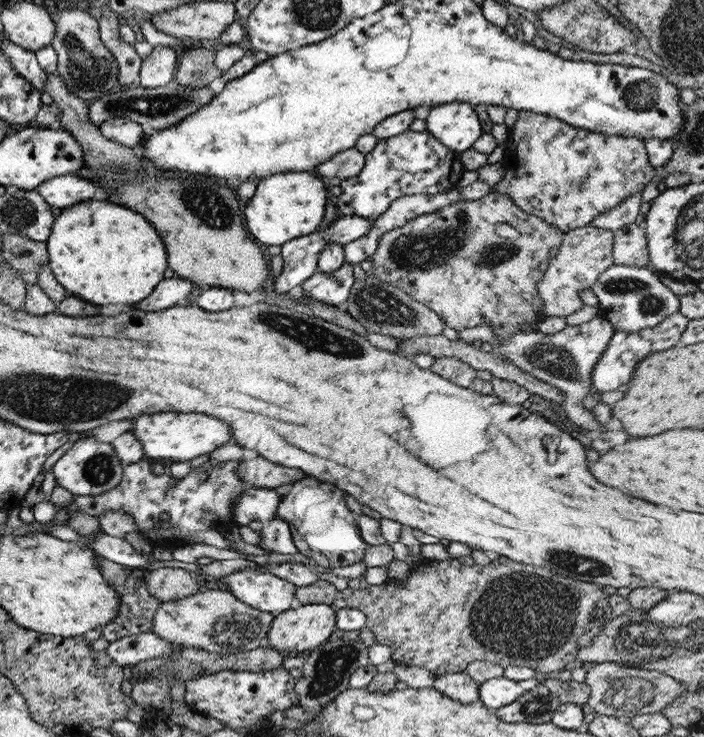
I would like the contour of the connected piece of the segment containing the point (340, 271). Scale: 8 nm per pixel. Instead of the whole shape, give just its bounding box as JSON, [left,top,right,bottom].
[300,262,355,305]

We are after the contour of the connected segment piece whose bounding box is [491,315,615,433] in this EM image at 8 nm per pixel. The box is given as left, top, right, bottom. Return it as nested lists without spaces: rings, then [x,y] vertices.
[[[597,315],[578,325],[565,325],[562,330],[553,335],[545,335],[537,330],[516,332],[491,352],[499,353],[519,370],[529,373],[562,392],[564,399],[560,413],[570,424],[601,433],[609,428],[595,421],[593,413],[582,405],[582,400],[593,389],[591,386],[592,368],[598,363],[614,331],[607,319]]]

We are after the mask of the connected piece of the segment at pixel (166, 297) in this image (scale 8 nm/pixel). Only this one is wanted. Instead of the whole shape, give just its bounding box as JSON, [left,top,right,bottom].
[131,278,191,312]

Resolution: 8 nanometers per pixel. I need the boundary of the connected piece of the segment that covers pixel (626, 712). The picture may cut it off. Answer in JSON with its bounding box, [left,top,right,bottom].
[584,663,686,718]

